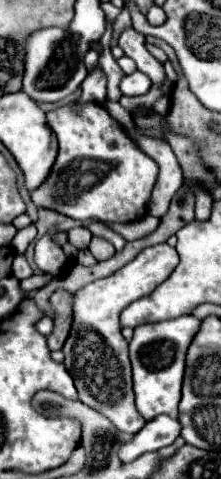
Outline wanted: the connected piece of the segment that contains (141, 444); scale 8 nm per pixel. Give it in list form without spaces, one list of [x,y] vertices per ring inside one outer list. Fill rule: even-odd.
[[[158,416],[150,422],[146,422],[146,426],[130,440],[126,442],[118,456],[122,462],[132,462],[138,456],[142,456],[144,452],[150,450],[160,450],[168,444],[172,444],[176,438],[180,436],[180,422],[168,416]]]

